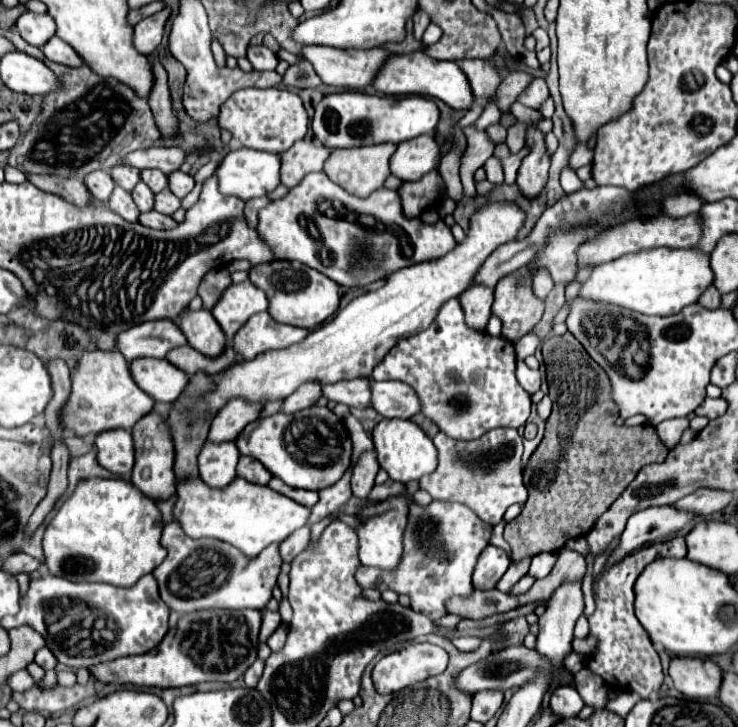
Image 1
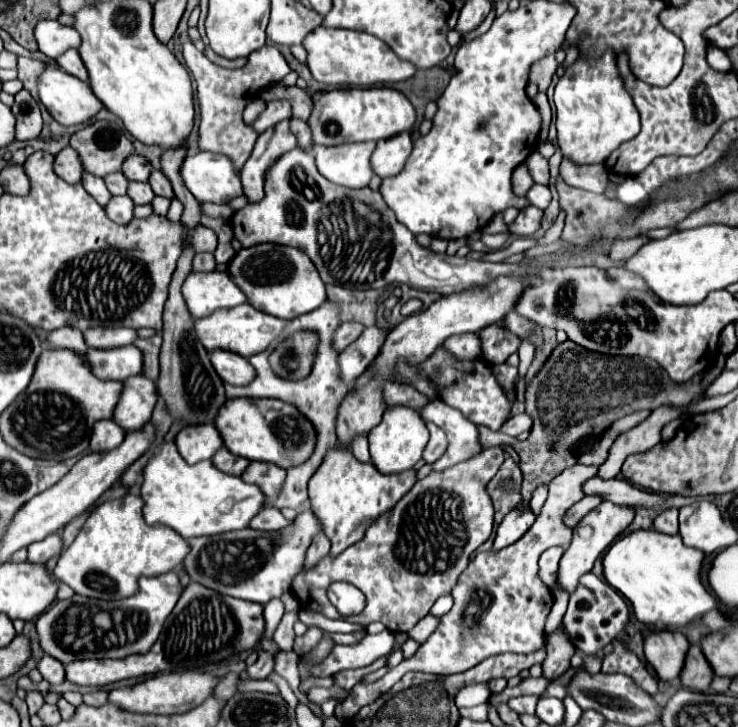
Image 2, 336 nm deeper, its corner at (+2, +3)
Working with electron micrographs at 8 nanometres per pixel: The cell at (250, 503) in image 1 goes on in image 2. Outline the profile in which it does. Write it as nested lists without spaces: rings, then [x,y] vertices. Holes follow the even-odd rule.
[[[165,442],[149,460],[143,472],[141,498],[145,502],[145,522],[163,524],[179,532],[183,538],[213,536],[221,532],[241,530],[261,512],[265,506],[265,494],[237,476],[223,474],[213,462],[187,464],[173,442]]]

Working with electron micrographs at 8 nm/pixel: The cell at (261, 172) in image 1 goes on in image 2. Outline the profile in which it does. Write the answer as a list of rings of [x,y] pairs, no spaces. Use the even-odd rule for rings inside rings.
[[[215,152],[189,154],[181,166],[181,176],[199,202],[225,204],[243,194],[239,172],[227,156]]]

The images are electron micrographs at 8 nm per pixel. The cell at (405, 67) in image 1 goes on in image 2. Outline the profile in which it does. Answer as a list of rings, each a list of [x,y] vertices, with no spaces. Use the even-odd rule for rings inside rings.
[[[315,28],[303,42],[307,50],[307,66],[315,80],[337,86],[371,86],[379,82],[401,82],[417,74],[417,66],[397,58],[397,54],[379,38],[355,30]]]

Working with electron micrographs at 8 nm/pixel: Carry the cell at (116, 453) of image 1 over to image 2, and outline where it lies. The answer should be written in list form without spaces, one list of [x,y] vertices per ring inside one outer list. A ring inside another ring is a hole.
[[[101,420],[93,426],[91,434],[91,452],[107,452],[125,440],[125,430],[113,420]]]

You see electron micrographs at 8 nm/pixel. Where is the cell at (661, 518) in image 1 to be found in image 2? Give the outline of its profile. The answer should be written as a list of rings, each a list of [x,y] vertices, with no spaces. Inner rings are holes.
[[[593,572],[581,576],[579,586],[569,598],[569,606],[563,616],[563,624],[569,630],[573,644],[585,654],[597,654],[605,644],[609,644],[617,634],[625,630],[627,622],[629,622],[629,608],[623,596]]]

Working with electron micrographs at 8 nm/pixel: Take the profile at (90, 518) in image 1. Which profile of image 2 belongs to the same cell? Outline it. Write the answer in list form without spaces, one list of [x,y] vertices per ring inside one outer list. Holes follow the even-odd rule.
[[[127,494],[121,500],[111,500],[101,506],[97,506],[89,518],[85,520],[81,532],[73,540],[73,544],[61,554],[53,576],[69,584],[77,594],[89,596],[89,598],[101,598],[101,600],[121,600],[137,592],[137,580],[141,576],[159,576],[173,568],[177,568],[183,558],[189,554],[189,544],[185,538],[181,538],[175,530],[167,526],[149,526],[143,520],[143,504],[139,496]]]

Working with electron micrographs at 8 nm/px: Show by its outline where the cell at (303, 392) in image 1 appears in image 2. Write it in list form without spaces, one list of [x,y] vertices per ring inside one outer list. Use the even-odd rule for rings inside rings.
[[[371,326],[365,328],[353,344],[339,352],[339,372],[345,384],[351,386],[369,368],[369,364],[375,360],[377,352],[383,346],[383,340],[385,334],[377,326]]]

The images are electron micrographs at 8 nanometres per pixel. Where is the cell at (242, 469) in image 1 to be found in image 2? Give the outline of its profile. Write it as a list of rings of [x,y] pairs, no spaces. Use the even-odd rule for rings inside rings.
[[[221,448],[221,450],[211,458],[211,462],[213,462],[221,472],[233,474],[233,476],[241,476],[241,474],[245,472],[245,468],[249,466],[249,460],[231,454],[227,448]]]

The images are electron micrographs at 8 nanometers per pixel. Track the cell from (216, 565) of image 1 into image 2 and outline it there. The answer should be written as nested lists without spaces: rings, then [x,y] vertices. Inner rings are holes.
[[[301,512],[295,522],[279,532],[261,532],[243,528],[237,532],[225,532],[215,536],[189,538],[191,552],[183,560],[183,568],[189,578],[215,592],[265,604],[271,598],[279,598],[289,592],[293,576],[301,570],[305,552],[311,538],[321,530],[319,520],[311,512]]]

